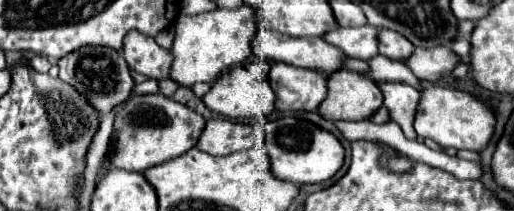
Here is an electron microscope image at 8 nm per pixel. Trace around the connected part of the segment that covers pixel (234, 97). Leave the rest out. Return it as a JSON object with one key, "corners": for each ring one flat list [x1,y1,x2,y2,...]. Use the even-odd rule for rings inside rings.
{"corners":[[256,59,248,65,236,65,234,69,222,73,212,89,202,97,202,103,220,115,226,115,230,119,250,119,250,117,262,117,268,115,274,109,274,91,268,83,268,71,270,65,264,59]]}

